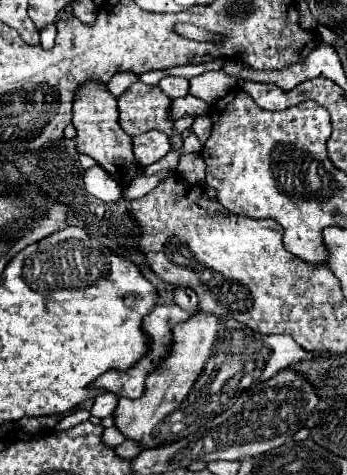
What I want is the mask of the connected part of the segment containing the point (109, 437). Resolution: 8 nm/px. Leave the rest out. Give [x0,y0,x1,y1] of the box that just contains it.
[101,426,123,448]

